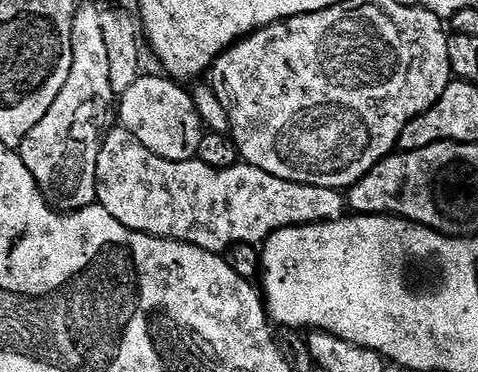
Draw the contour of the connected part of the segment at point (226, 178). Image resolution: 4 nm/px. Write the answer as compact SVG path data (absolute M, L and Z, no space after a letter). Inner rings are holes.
M114 127L104 134L97 160L97 204L115 215L123 227L131 231L162 237L199 247L205 253L224 254L232 245L260 246L275 231L292 225L314 225L324 221L337 221L346 216L347 197L342 190L315 187L307 183L291 183L275 179L259 167L238 163L226 169L207 167L199 160L172 161L147 151L131 131Z

